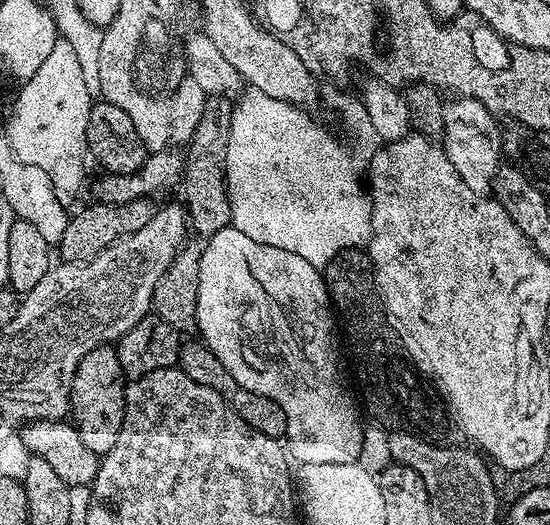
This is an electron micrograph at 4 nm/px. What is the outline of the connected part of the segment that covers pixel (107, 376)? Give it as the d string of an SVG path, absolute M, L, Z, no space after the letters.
M113 345L96 347L79 361L75 377L71 381L69 410L71 423L77 428L83 444L100 457L119 441L121 426L125 420L125 389L127 377L119 365L117 348Z

